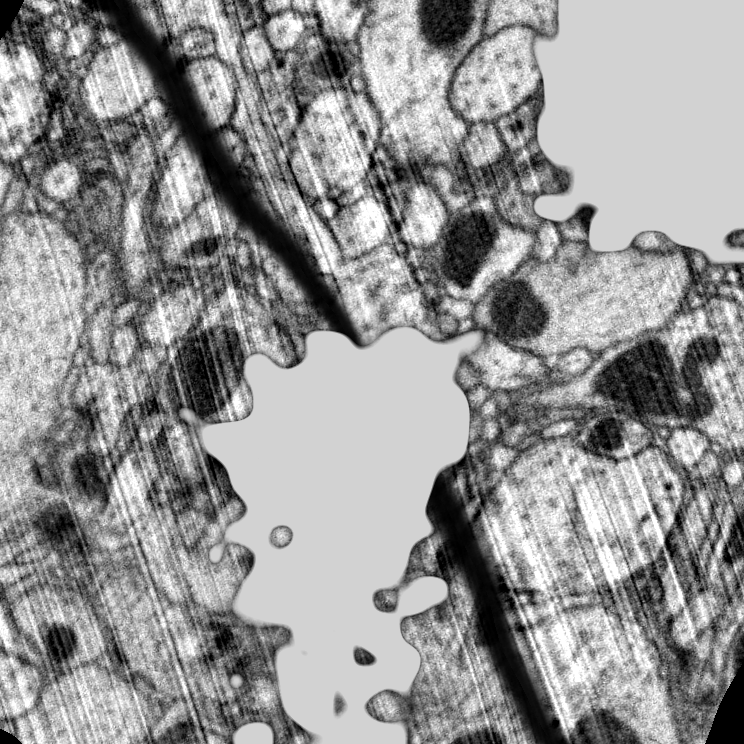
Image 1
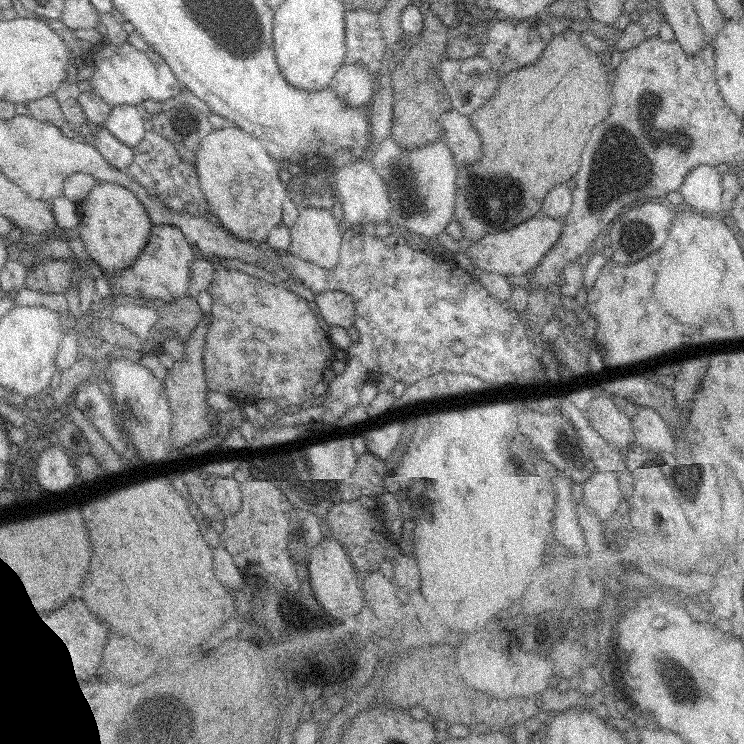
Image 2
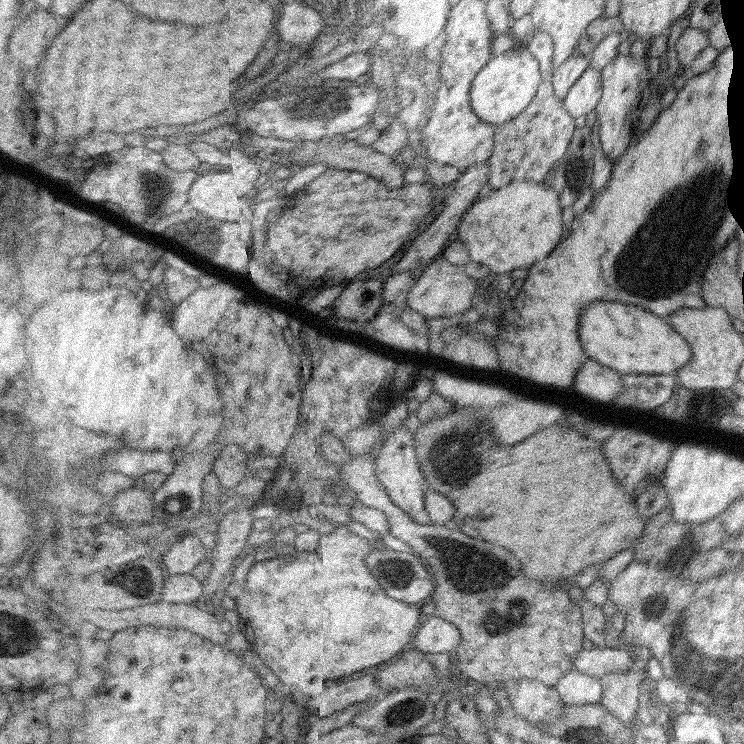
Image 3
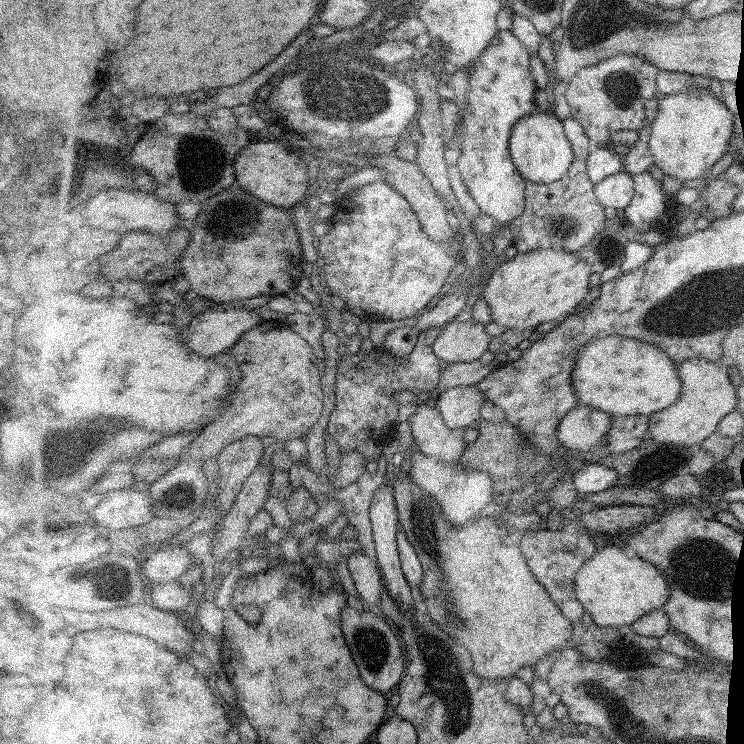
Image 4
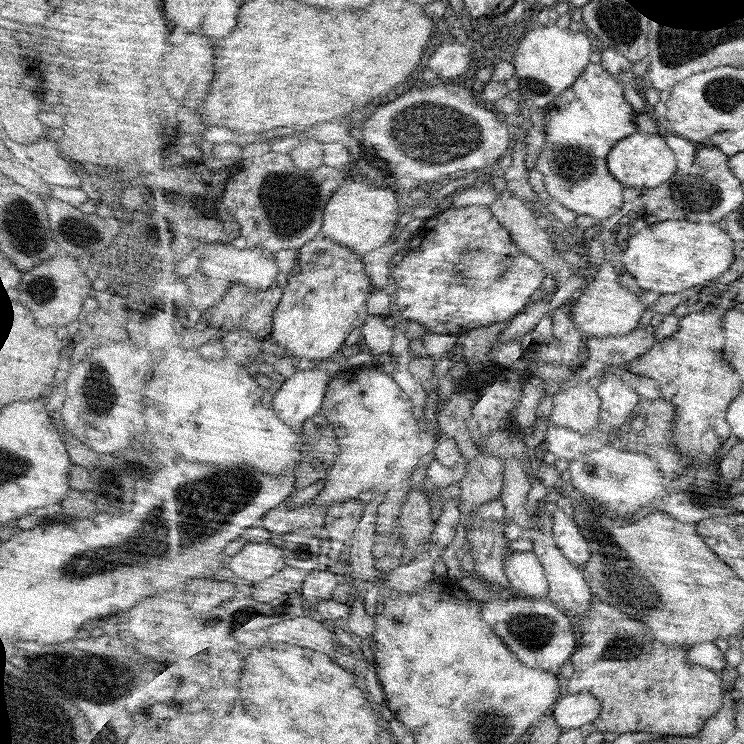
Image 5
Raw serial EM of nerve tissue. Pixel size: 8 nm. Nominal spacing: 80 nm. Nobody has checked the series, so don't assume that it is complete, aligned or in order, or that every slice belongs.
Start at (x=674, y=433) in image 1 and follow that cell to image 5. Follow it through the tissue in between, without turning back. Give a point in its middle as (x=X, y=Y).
(x=574, y=711)

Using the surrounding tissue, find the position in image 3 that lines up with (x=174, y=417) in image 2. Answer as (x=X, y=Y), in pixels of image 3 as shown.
(x=308, y=138)

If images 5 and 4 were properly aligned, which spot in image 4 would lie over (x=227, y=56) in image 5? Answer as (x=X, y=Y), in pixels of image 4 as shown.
(x=156, y=16)

